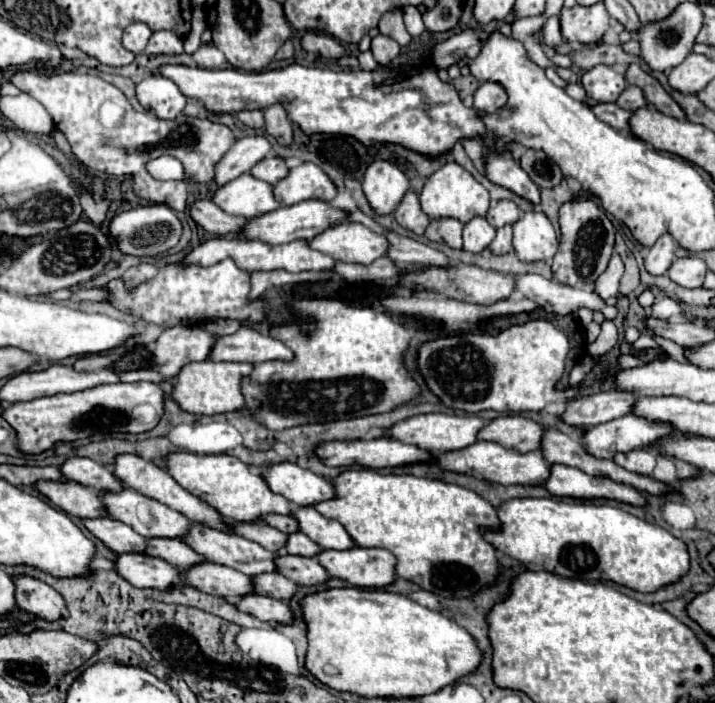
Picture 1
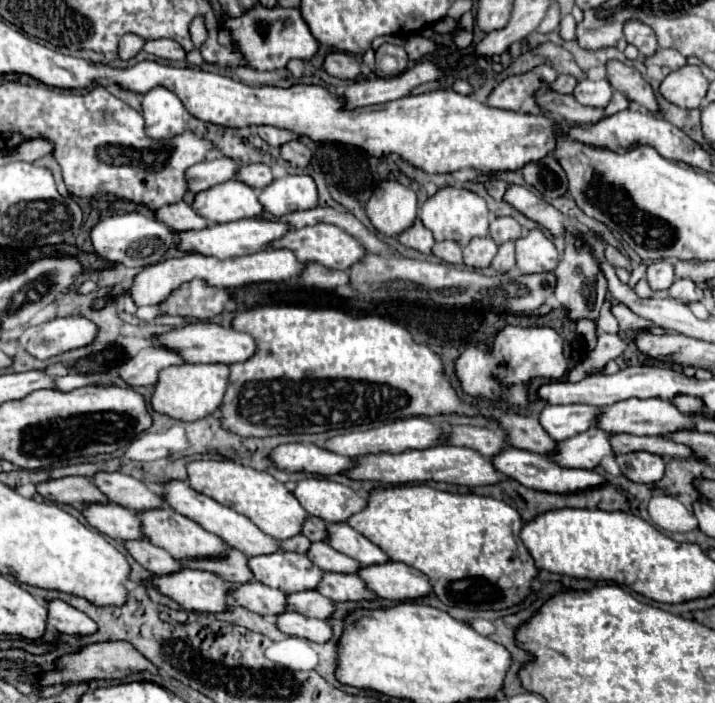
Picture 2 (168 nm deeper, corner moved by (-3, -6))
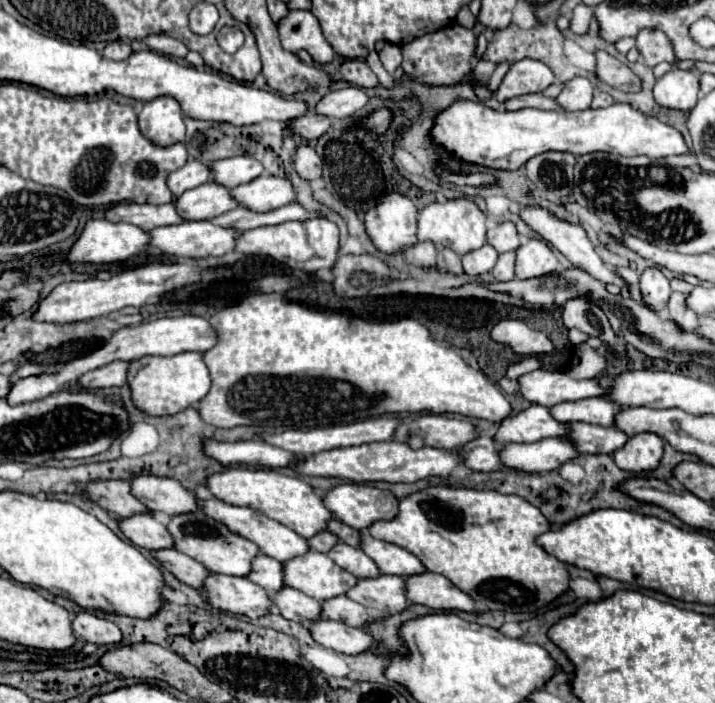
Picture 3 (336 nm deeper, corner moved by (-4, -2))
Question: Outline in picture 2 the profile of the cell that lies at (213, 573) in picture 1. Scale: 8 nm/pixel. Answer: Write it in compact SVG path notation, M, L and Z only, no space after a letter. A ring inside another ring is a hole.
M256 580L240 584L240 588L230 590L228 598L232 604L244 606L250 612L264 616L278 616L286 610L286 594Z

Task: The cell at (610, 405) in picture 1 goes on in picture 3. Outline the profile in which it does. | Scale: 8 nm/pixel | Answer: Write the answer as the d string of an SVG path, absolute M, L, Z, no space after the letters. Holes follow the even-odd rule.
M531 404L529 408L503 418L503 422L499 422L493 440L499 446L511 442L537 442L549 436L563 436L567 428L569 428L567 424L551 420L549 408Z

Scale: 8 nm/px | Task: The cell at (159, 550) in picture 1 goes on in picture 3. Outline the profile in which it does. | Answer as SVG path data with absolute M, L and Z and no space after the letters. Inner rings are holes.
M265 554L255 558L251 576L247 576L251 582L267 588L267 592L275 594L285 586L285 576L283 576L283 564L279 560L273 560Z

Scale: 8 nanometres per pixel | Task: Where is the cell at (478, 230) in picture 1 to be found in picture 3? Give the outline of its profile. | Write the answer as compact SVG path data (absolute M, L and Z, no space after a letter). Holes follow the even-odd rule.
M485 244L479 250L473 250L463 256L463 270L467 276L481 276L493 270L495 260L497 260L495 248Z

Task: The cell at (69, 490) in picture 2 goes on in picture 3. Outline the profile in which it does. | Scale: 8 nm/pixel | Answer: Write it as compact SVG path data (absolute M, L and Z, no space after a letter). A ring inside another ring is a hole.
M105 480L105 482L91 482L87 486L89 500L97 502L105 508L113 518L129 518L133 514L149 512L149 508L131 494L131 484L123 480Z

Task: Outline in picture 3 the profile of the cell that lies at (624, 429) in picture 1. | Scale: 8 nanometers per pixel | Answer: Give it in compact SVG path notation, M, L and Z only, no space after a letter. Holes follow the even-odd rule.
M543 438L531 444L507 444L499 450L501 464L523 474L543 474L557 470L563 462L575 456L575 446L561 438Z

